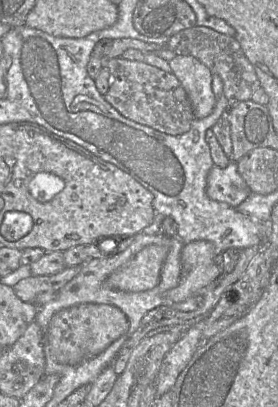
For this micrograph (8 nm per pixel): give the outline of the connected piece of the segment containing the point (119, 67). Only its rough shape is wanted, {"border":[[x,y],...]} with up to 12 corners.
{"border":[[107,59],[104,98],[122,116],[171,136],[195,119],[172,72]]}

